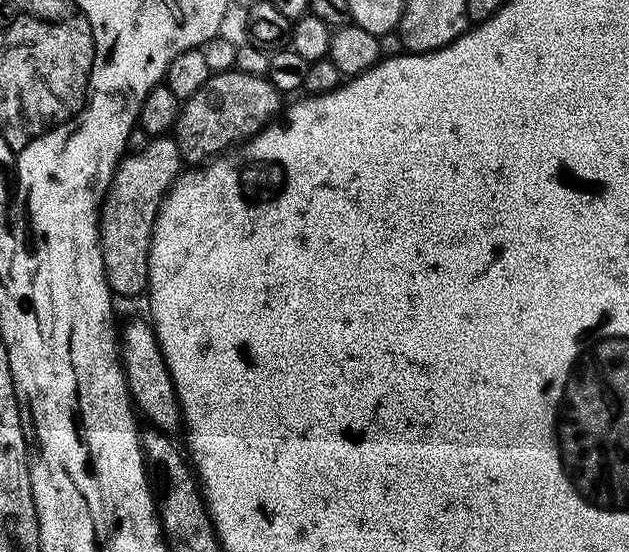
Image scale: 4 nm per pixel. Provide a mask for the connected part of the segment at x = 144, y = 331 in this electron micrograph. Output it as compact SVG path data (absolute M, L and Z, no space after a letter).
M147 319L132 320L125 328L123 325L118 339L120 360L124 363L124 377L128 383L128 392L132 396L133 405L139 409L142 416L144 411L147 423L160 432L168 432L176 427L179 429L182 424L180 399L176 396L176 387L164 361L155 328Z

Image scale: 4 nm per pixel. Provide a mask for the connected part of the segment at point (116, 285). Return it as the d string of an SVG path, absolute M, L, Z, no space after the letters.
M156 138L145 146L141 152L125 155L116 166L112 176L112 185L108 187L108 194L100 210L100 249L104 255L104 269L108 285L117 297L143 297L148 290L148 255L152 245L152 231L164 205L164 197L171 191L172 185L182 175L182 157L175 139Z

